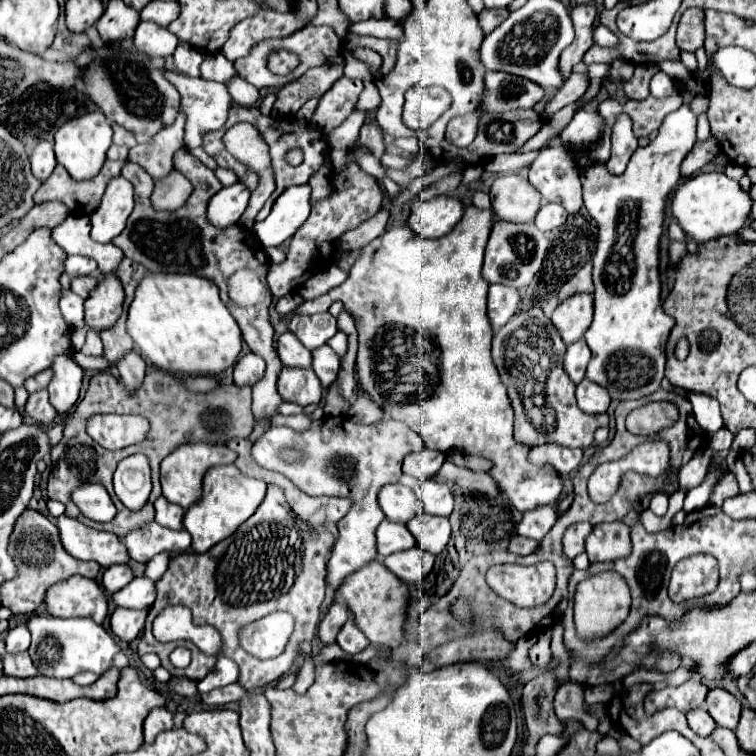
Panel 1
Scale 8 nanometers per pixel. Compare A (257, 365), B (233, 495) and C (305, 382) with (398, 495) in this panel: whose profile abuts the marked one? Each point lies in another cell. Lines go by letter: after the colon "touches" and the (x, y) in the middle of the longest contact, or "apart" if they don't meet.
A: apart
B: apart
C: apart

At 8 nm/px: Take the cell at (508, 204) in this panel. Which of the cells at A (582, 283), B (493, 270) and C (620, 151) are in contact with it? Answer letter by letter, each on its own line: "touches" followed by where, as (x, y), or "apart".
A: apart
B: touches (514, 222)
C: apart

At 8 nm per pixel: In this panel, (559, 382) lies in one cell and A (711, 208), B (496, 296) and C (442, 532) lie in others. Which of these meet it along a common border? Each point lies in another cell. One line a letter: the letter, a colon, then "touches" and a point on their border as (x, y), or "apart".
A: apart
B: touches (508, 321)
C: apart

